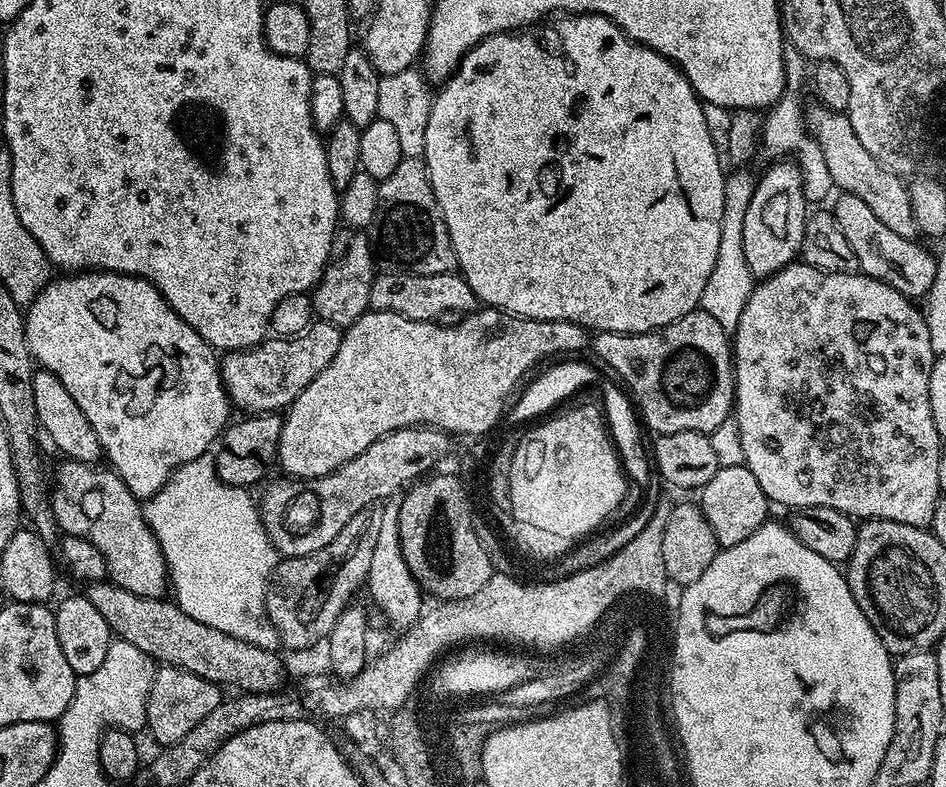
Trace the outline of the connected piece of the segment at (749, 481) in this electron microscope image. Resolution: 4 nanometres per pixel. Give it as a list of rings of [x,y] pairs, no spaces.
[[[743,464],[719,468],[698,492],[698,503],[703,510],[705,518],[714,530],[720,548],[729,548],[754,534],[769,519],[768,508],[770,501],[768,495],[758,486],[758,478],[750,474],[750,470]]]

